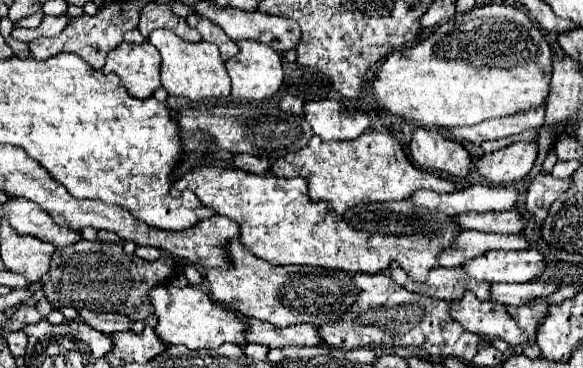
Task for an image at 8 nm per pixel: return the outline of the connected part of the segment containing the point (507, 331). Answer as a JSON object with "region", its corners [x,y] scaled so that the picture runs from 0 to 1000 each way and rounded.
{"region":[[[808,793],[777,821],[774,859],[784,864],[784,875],[801,902],[818,902],[839,924],[859,918],[877,940],[904,929],[901,902],[870,853],[866,832],[859,832],[856,821],[825,821]]]}

